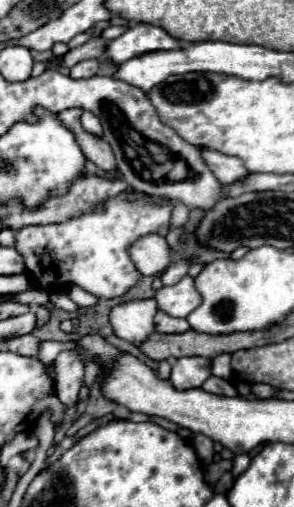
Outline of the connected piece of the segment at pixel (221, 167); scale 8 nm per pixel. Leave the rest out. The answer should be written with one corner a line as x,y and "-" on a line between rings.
205,148
201,152
205,154
205,162
209,162
209,166
213,166
213,174
217,174
217,178
221,178
221,182
235,184
249,176
249,170
243,166
243,162
239,158
233,158
227,154
217,154
217,152
205,150

